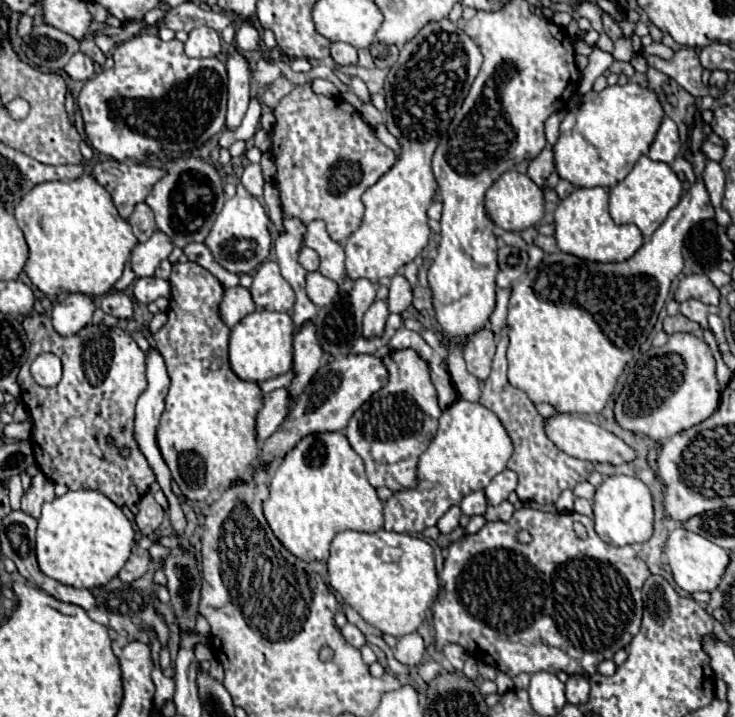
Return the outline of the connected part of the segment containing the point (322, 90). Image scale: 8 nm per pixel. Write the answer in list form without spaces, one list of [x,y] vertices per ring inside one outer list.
[[[314,80],[314,82],[312,82],[312,90],[314,90],[316,94],[328,96],[328,98],[338,98],[338,96],[340,96],[340,92],[336,90],[336,86],[334,86],[332,82],[328,82],[328,80]]]

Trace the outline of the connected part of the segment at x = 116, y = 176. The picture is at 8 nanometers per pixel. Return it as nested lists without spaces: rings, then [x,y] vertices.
[[[104,160],[92,168],[96,180],[112,194],[114,204],[124,220],[130,218],[134,206],[144,202],[152,186],[164,178],[162,168],[152,168],[144,164],[126,166],[118,160]]]

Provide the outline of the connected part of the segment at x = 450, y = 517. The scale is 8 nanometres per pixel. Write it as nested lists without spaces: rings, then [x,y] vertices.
[[[452,506],[440,520],[438,520],[438,530],[442,532],[442,534],[448,534],[448,532],[452,532],[456,526],[458,526],[458,520],[460,520],[460,516],[462,516],[462,510],[460,510],[460,506]]]

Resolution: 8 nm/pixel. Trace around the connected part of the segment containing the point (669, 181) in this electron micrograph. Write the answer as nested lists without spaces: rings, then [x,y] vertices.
[[[642,156],[632,172],[614,188],[610,188],[610,216],[616,224],[636,224],[648,238],[666,220],[668,212],[680,202],[680,194],[682,182],[676,172],[664,162],[654,162],[648,156]]]

